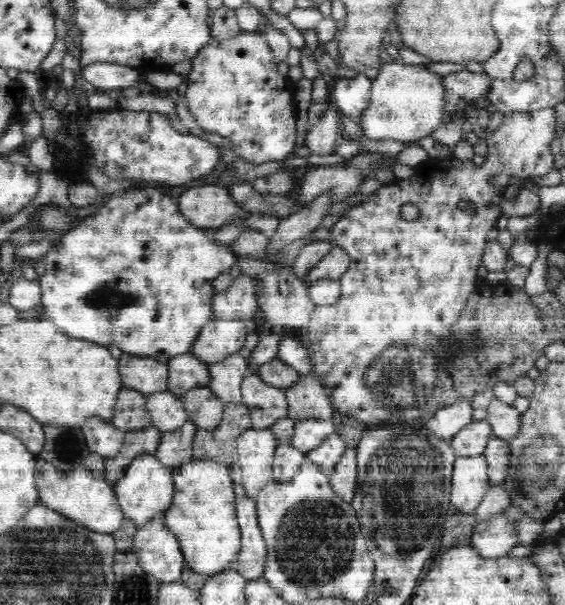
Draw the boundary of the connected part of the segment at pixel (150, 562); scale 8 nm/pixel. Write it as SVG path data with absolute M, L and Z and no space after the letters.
M160 519L138 526L133 539L131 552L137 556L140 567L161 584L179 581L186 561L181 551L177 536Z

